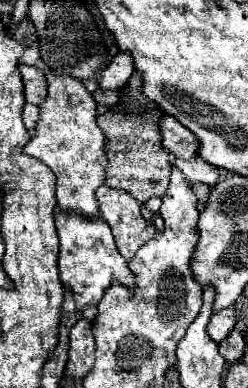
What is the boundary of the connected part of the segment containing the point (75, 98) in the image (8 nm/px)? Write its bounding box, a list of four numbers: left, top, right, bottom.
[24,72,106,218]

